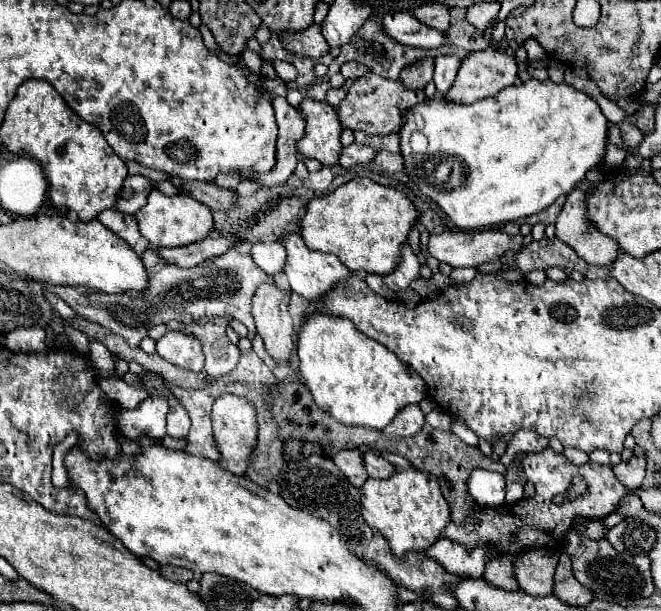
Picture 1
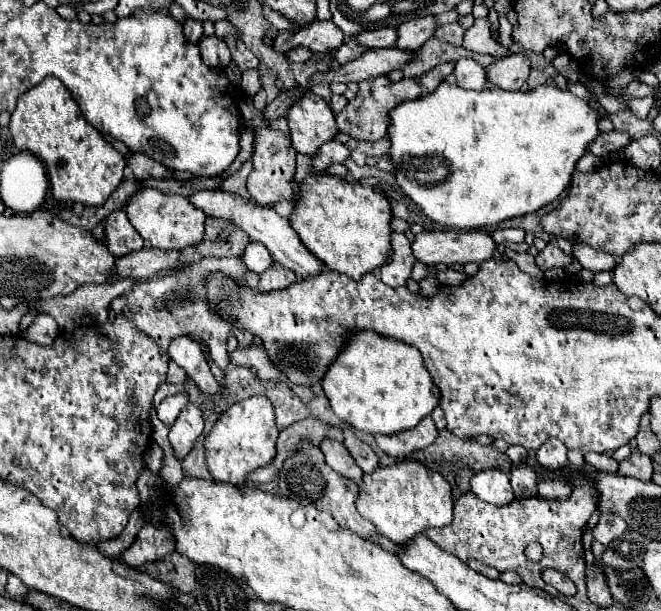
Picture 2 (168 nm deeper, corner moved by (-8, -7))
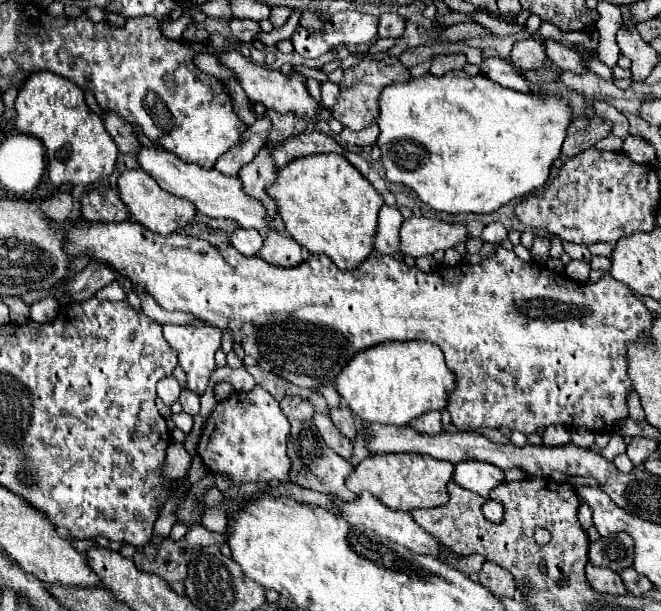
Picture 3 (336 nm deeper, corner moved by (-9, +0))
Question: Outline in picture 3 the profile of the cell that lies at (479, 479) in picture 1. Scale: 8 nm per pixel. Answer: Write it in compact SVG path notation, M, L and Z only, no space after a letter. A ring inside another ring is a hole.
M468 460L468 462L456 464L454 482L464 490L470 490L488 498L494 488L504 484L504 472L492 464Z

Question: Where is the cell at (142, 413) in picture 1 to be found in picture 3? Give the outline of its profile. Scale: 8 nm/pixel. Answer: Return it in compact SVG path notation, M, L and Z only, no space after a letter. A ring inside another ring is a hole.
M168 376L158 382L158 396L166 406L172 406L178 400L180 392L182 392L182 388L174 376Z

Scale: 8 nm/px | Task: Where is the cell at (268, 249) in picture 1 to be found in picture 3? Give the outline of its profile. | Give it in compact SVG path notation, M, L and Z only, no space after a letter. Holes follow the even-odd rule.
M238 228L234 234L232 234L232 246L244 254L244 256L256 256L258 250L262 248L264 244L264 238L258 234L258 232L252 232L252 230L244 230L244 228Z

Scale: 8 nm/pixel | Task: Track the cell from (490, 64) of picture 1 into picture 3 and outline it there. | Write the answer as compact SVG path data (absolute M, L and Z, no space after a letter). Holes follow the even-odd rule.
M534 38L516 42L514 48L512 48L512 52L510 52L510 64L516 70L520 70L520 72L542 68L544 60L546 60L544 46L538 40L534 40Z

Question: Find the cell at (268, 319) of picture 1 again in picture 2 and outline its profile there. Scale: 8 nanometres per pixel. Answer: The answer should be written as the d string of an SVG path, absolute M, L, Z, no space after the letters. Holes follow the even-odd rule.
M273 263L273 267L269 267L259 275L257 289L261 293L269 293L269 291L279 291L283 287L289 287L293 283L297 283L297 275L291 269L285 269L285 267L279 267L279 263Z

